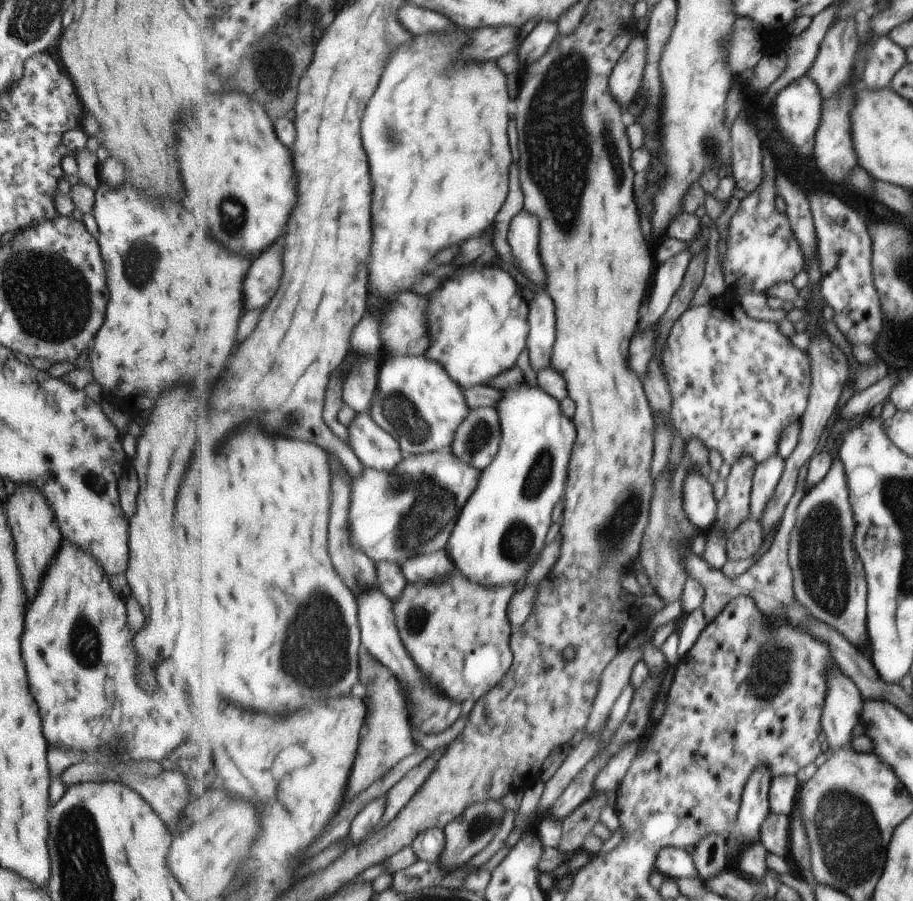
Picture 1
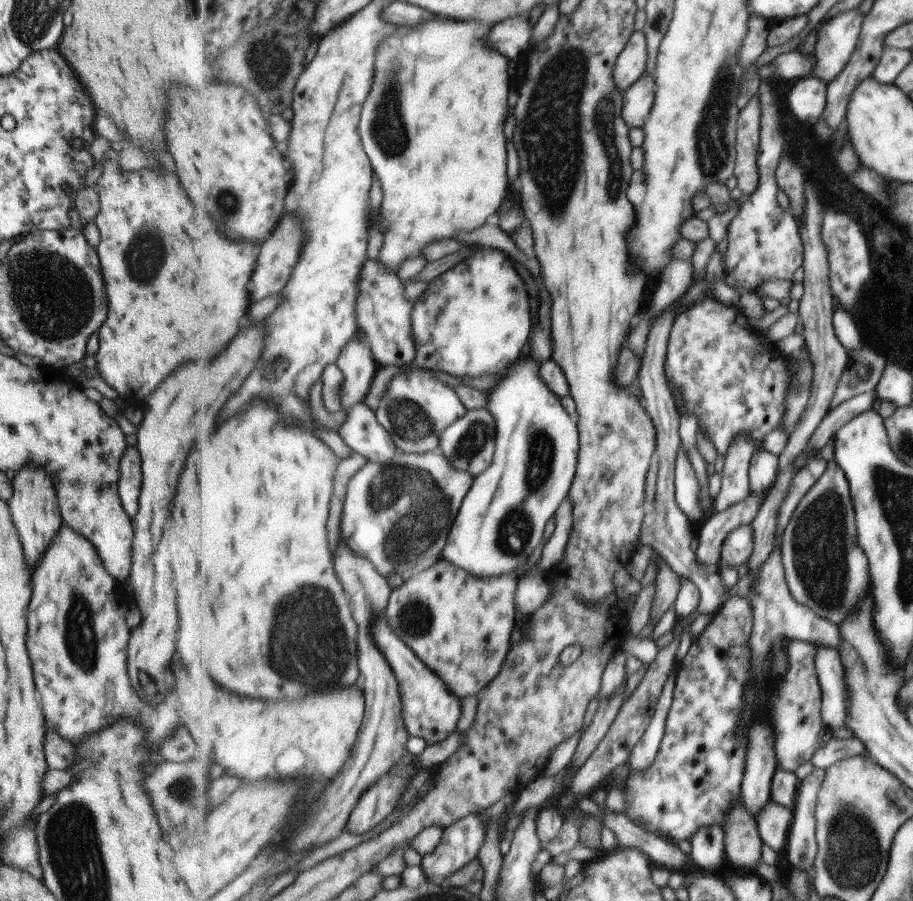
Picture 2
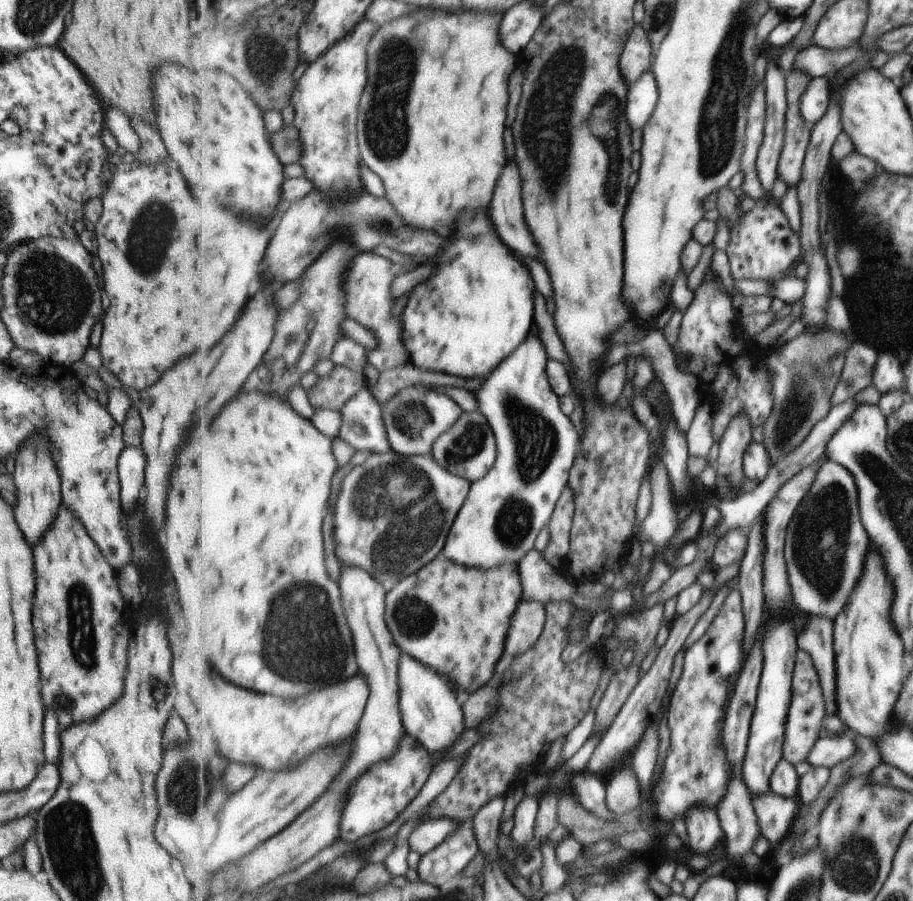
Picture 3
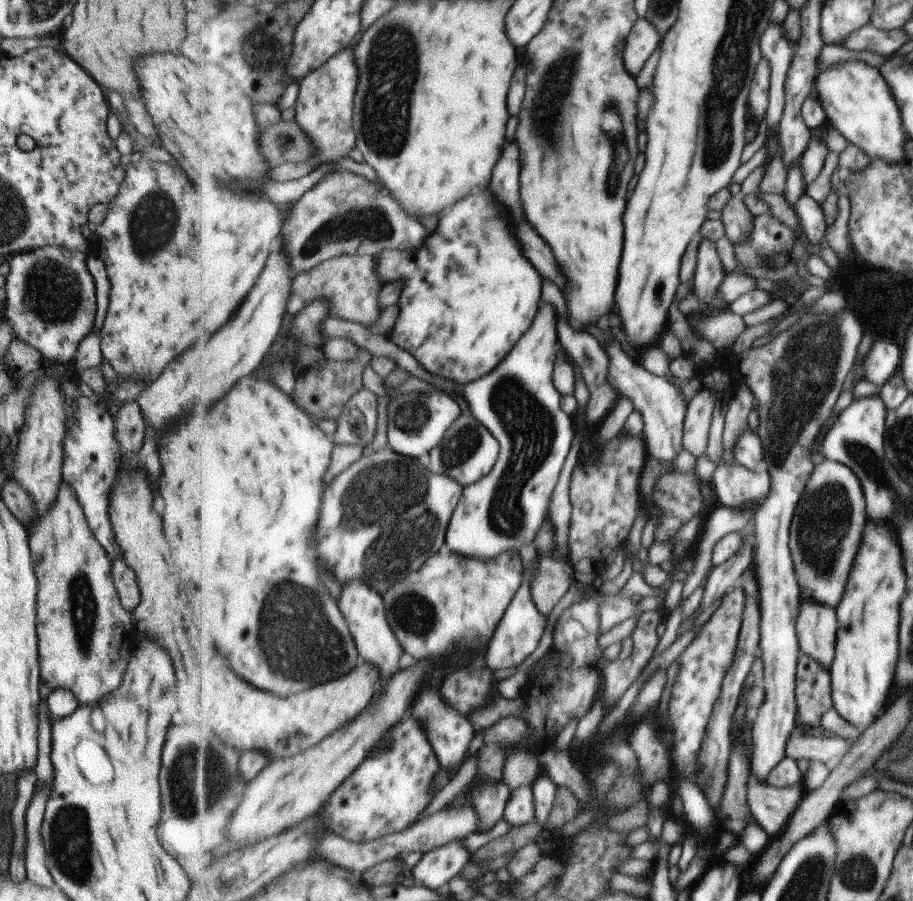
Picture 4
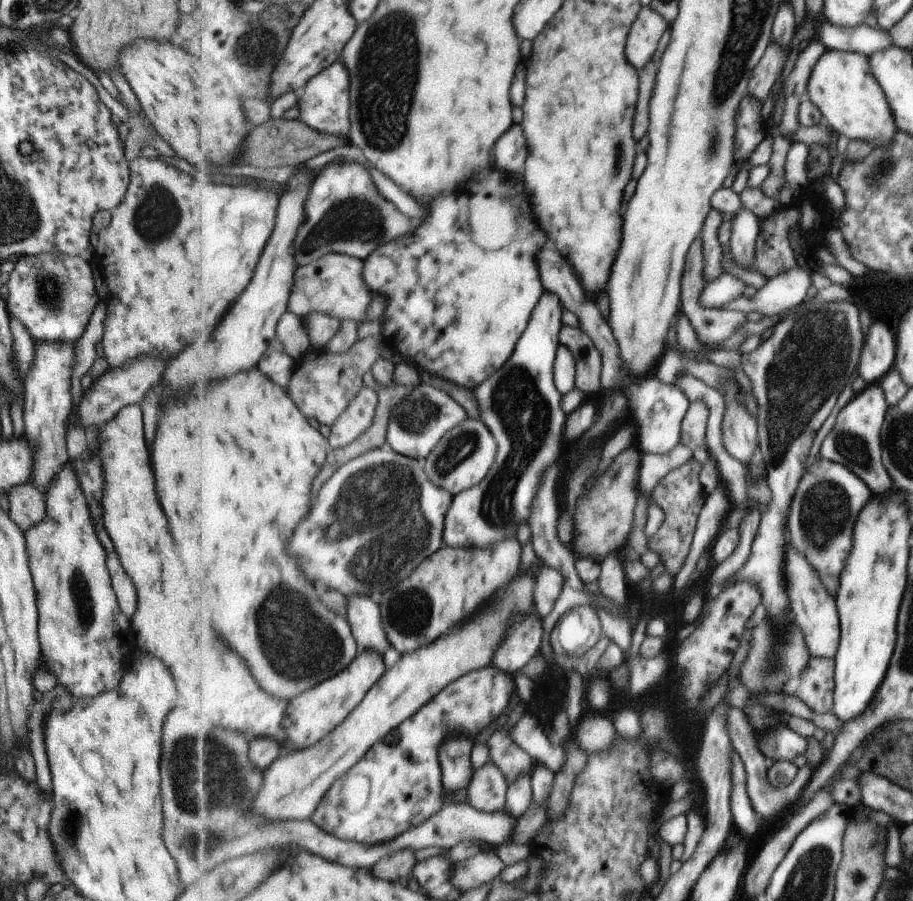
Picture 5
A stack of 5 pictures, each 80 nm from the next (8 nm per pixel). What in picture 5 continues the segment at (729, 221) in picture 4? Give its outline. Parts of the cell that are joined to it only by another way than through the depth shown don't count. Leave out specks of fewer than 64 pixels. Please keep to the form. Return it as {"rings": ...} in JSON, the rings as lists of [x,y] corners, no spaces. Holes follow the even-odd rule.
{"rings":[[[744,208],[734,215],[731,220],[733,228],[729,249],[737,263],[747,269],[755,269],[756,243],[760,234],[761,220]]]}

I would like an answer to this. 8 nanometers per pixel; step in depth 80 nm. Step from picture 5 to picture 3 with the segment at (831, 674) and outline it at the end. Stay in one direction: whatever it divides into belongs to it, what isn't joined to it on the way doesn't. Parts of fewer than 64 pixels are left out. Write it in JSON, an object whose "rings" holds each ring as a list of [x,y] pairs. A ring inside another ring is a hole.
{"rings":[[[799,650],[797,654],[796,671],[794,672],[793,686],[795,695],[789,709],[788,724],[786,725],[786,741],[784,758],[793,764],[807,760],[808,754],[815,747],[816,740],[824,734],[821,722],[828,715],[828,705],[825,702],[824,689],[822,688],[819,674],[815,664],[807,651]]]}

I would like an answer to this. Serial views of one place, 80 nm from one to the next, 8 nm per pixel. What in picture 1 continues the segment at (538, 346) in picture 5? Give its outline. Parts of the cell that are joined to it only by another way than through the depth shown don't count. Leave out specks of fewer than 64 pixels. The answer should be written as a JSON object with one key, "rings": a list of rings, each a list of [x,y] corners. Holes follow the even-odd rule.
{"rings":[[[523,380],[517,383],[515,386],[506,388],[496,406],[500,414],[502,439],[500,442],[500,451],[497,453],[496,459],[483,471],[483,475],[480,478],[479,487],[468,498],[468,502],[462,508],[461,514],[457,518],[457,524],[453,529],[450,536],[448,546],[445,548],[448,556],[453,558],[453,562],[461,568],[461,572],[465,576],[469,576],[471,580],[475,582],[481,582],[485,586],[507,586],[507,584],[517,584],[529,570],[531,564],[535,564],[542,550],[545,548],[545,538],[549,534],[549,528],[553,524],[553,510],[555,510],[555,504],[557,504],[557,498],[565,496],[565,490],[567,490],[567,482],[569,482],[569,462],[571,462],[571,454],[573,454],[573,446],[575,446],[575,440],[577,440],[577,428],[573,424],[573,420],[569,420],[563,412],[561,412],[561,404],[551,396],[547,394],[545,389],[536,382],[536,385],[531,386],[529,382]]]}

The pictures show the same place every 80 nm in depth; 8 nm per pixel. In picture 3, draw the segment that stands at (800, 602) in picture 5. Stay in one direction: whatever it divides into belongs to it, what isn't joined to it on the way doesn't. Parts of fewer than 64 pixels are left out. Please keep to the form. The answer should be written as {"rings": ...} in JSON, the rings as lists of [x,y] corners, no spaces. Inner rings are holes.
{"rings":[[[809,614],[809,624],[807,624],[807,628],[801,632],[801,636],[799,636],[799,644],[801,644],[801,648],[805,648],[811,656],[813,656],[813,662],[817,664],[817,672],[819,672],[819,676],[821,676],[821,684],[824,689],[824,697],[825,702],[828,705],[828,714],[829,715],[837,715],[838,714],[838,702],[836,699],[836,680],[837,678],[837,670],[835,670],[835,658],[837,658],[837,654],[835,654],[835,648],[833,648],[833,620],[829,620],[829,618],[823,618],[823,616],[813,616],[813,614]]]}

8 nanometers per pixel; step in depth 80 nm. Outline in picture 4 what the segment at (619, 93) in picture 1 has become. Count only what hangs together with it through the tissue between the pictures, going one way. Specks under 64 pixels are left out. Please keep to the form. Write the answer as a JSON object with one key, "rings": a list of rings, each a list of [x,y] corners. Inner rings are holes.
{"rings":[[[647,16],[639,18],[636,26],[629,33],[628,42],[624,50],[624,61],[629,72],[637,76],[645,62],[651,58],[651,54],[657,50],[663,36],[653,21]]]}

